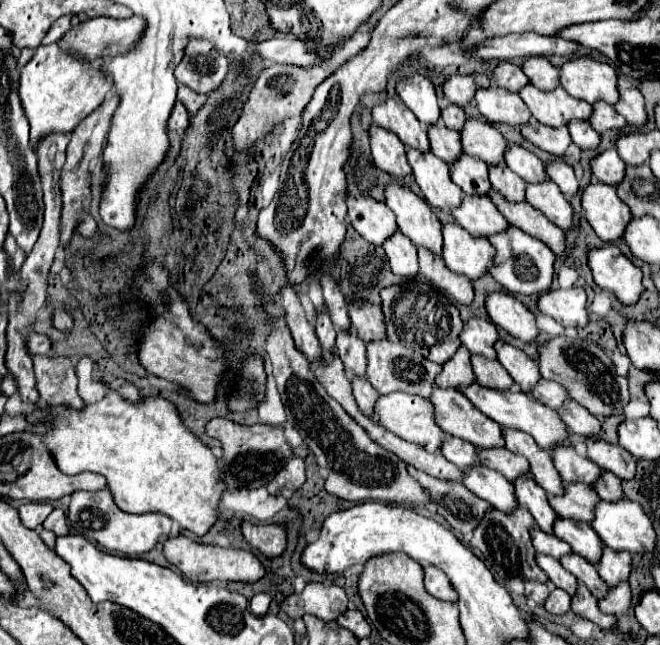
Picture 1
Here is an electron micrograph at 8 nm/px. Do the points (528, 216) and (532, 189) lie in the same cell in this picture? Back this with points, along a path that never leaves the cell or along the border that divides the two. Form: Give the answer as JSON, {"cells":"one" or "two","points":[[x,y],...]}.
{"cells":"two","points":[[526,201],[533,208],[540,210],[540,213],[543,213],[555,226],[564,231]]}

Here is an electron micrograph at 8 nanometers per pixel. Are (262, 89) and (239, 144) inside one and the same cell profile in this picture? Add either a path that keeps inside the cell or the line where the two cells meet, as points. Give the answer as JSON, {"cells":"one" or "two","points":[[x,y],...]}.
{"cells":"one","points":[[240,142]]}

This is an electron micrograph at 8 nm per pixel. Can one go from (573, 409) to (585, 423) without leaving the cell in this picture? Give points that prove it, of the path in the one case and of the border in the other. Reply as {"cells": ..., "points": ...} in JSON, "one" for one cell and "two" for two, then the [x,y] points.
{"cells":"one","points":[[580,416]]}

